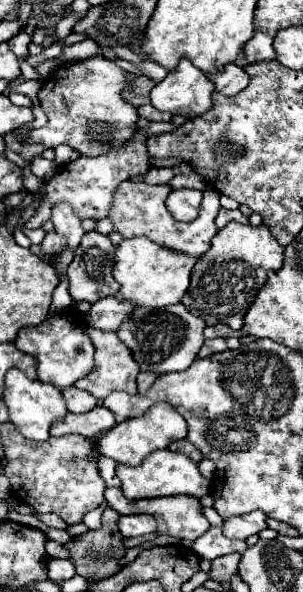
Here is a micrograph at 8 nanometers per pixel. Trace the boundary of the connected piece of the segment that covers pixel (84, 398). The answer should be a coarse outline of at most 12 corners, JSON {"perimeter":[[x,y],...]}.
{"perimeter":[[62,390],[68,412],[84,414],[96,406],[90,392]]}

